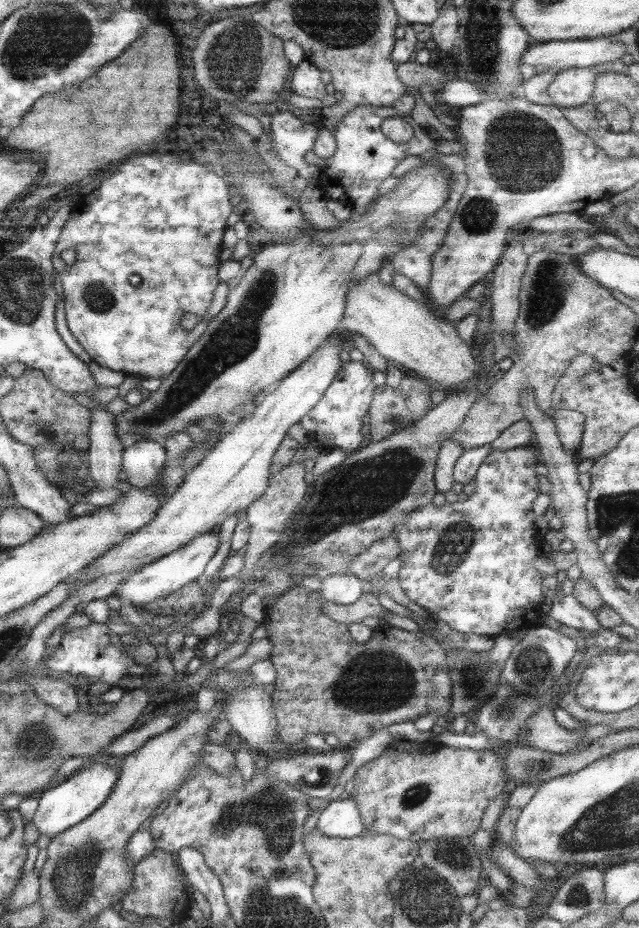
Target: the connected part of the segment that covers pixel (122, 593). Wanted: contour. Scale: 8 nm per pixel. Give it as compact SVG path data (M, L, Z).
M208 531L205 534L195 536L193 540L179 546L177 550L173 550L173 552L161 556L158 560L143 565L143 568L129 573L126 580L121 581L121 584L117 585L112 594L115 594L117 600L122 604L133 607L147 604L151 600L164 598L164 596L179 590L181 586L195 581L197 576L202 574L205 564L215 553L218 545L218 534Z

